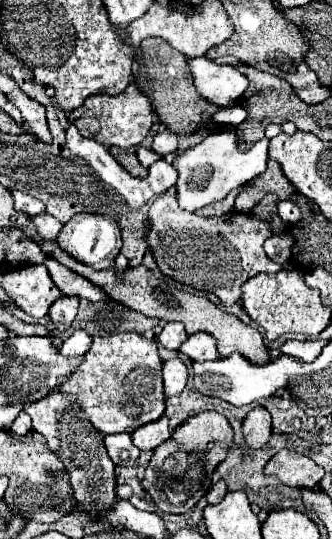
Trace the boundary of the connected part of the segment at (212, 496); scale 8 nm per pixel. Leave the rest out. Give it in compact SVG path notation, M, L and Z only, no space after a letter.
M218 480L216 484L214 484L214 488L208 492L208 504L216 504L216 502L220 502L220 500L224 500L224 496L226 496L226 492L228 492L228 488L226 488L226 482L224 480Z

